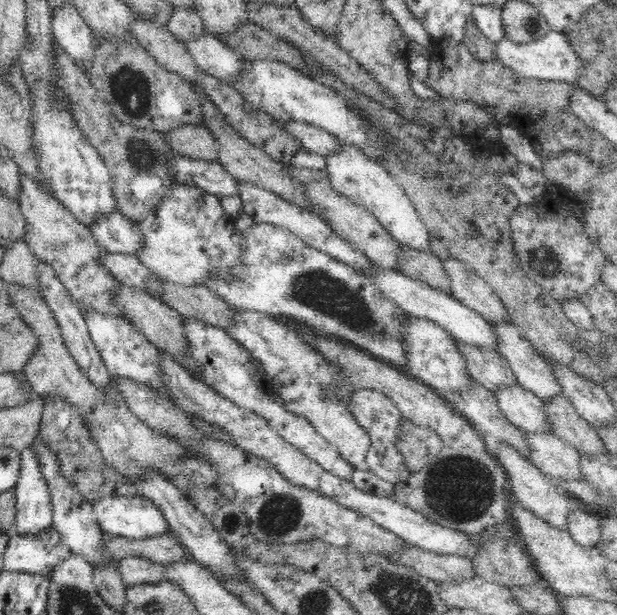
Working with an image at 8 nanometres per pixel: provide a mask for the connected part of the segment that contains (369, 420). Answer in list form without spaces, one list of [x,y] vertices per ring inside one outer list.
[[[361,389],[349,398],[349,410],[353,412],[358,424],[365,429],[371,439],[365,464],[367,469],[376,476],[391,483],[406,482],[411,471],[406,467],[404,458],[396,448],[401,428],[401,414],[398,408],[385,396],[371,389]]]

